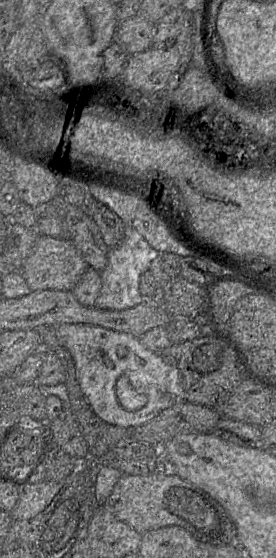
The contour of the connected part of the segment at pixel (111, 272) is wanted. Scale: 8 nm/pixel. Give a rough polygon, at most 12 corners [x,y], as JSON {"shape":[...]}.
{"shape":[[134,228],[109,248],[94,307],[142,303],[140,279],[156,252]]}

